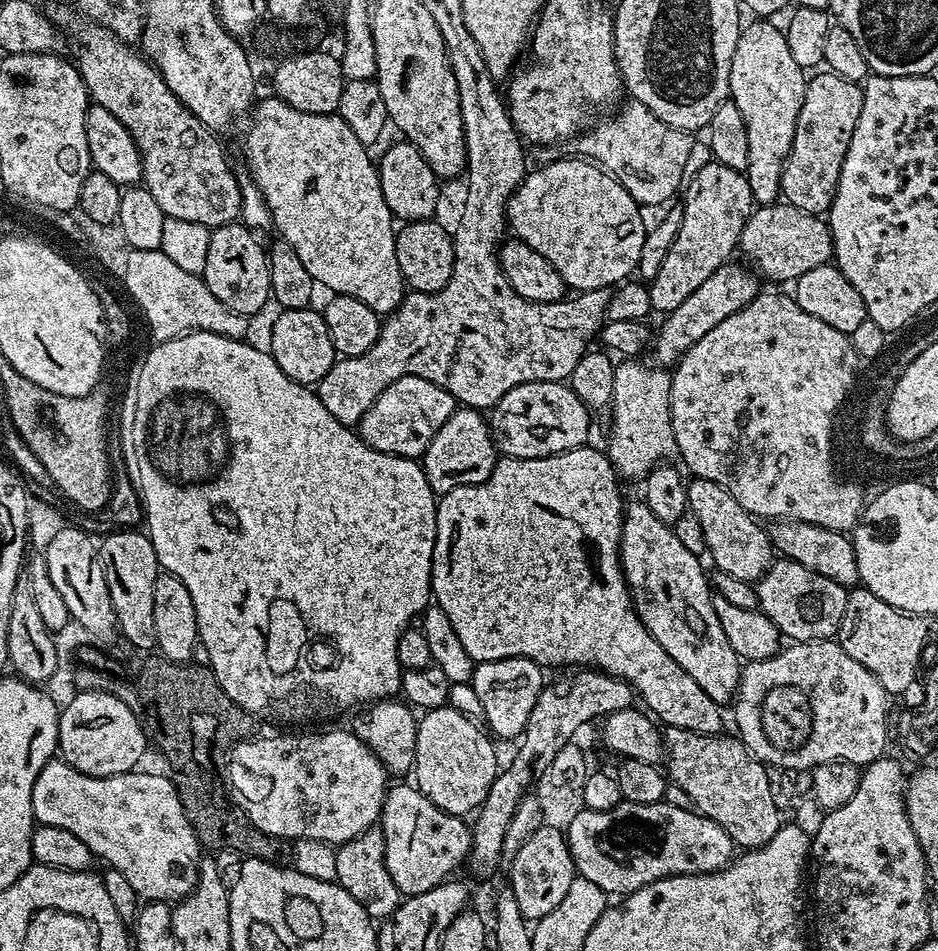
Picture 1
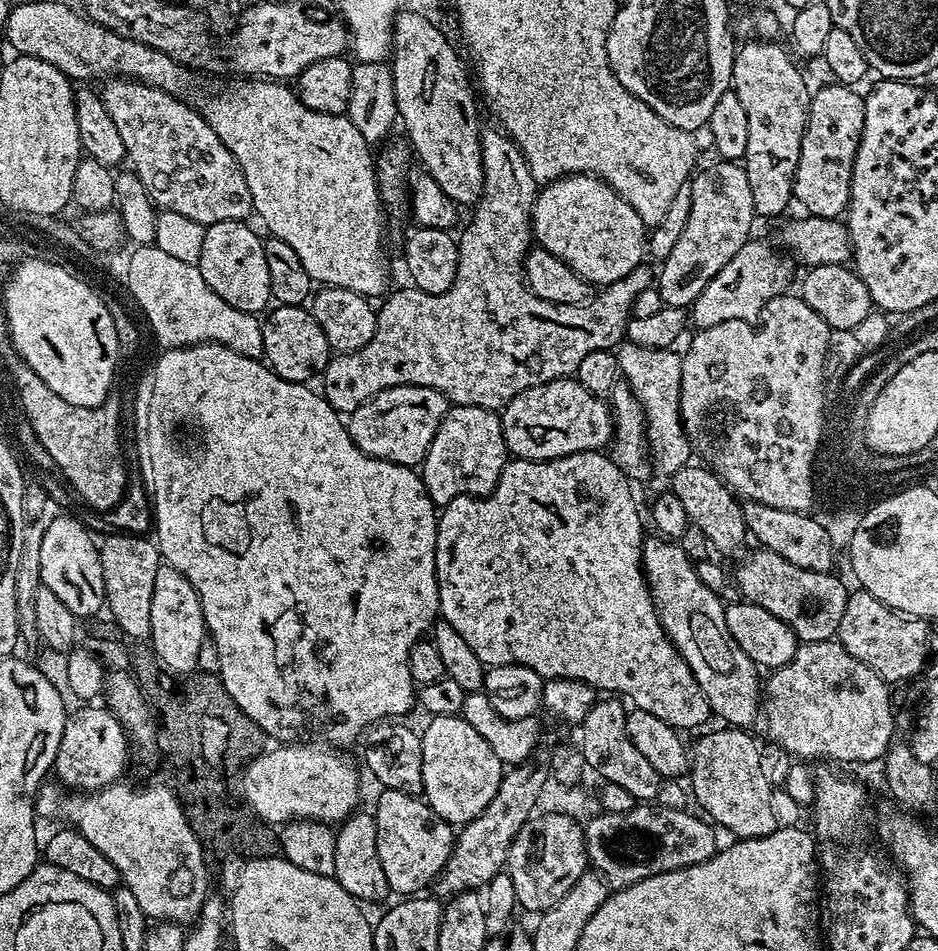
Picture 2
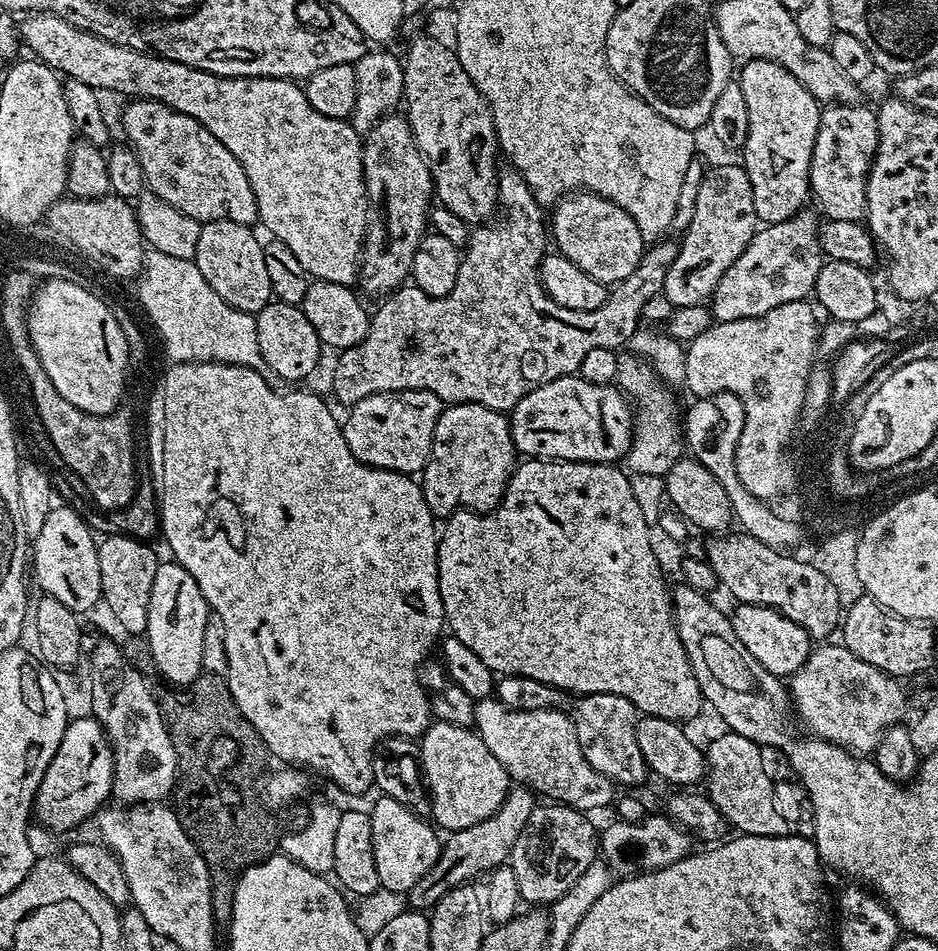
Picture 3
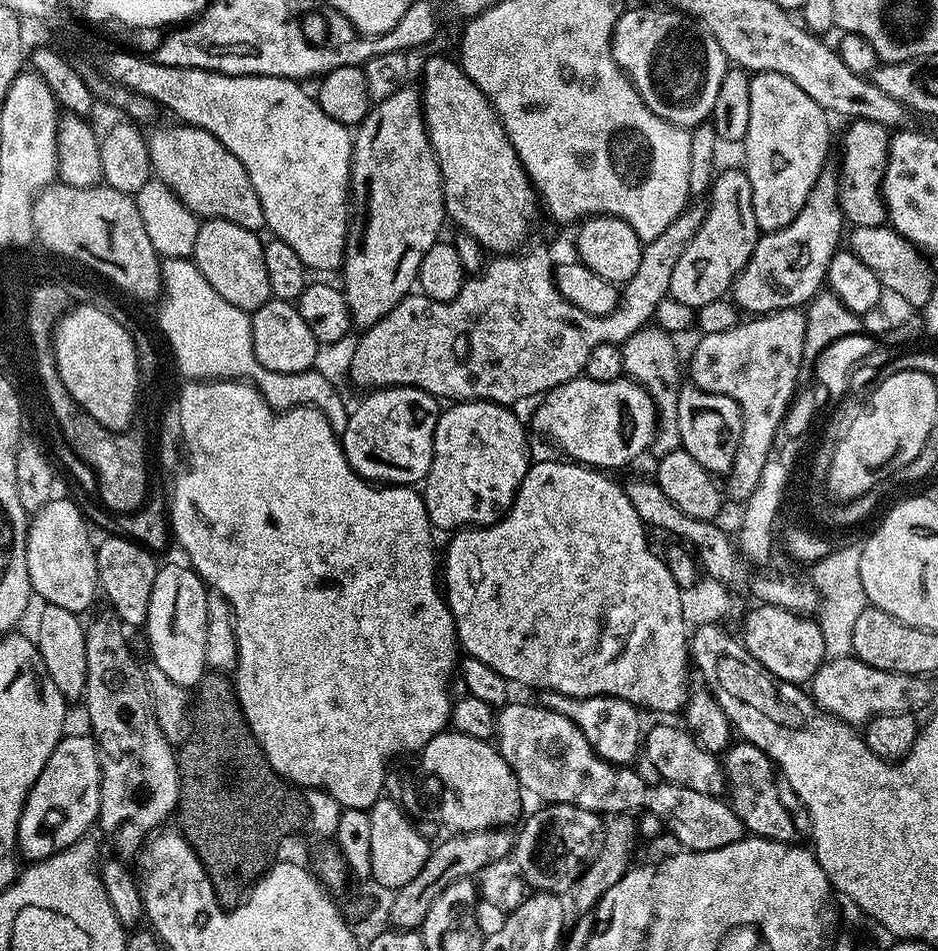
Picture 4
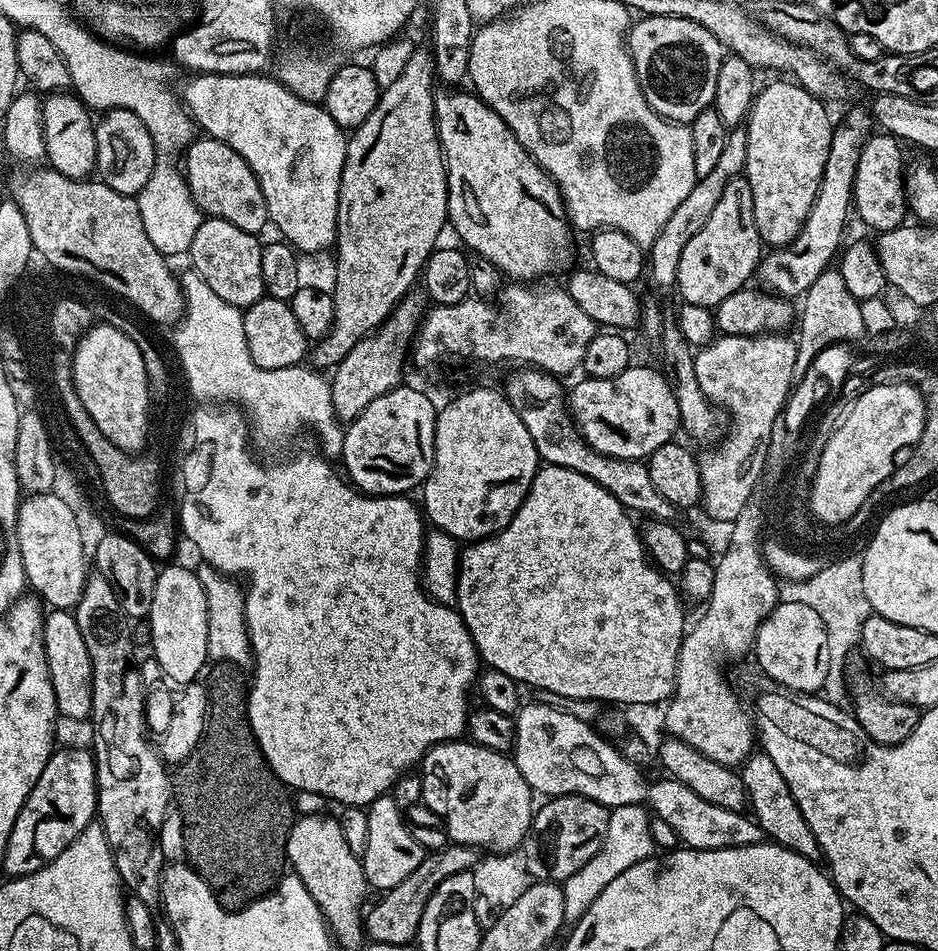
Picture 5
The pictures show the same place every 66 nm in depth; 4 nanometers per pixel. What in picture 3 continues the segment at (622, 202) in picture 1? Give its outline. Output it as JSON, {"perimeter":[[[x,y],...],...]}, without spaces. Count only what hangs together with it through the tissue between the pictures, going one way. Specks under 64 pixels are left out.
{"perimeter":[[[574,192],[564,196],[551,209],[550,236],[556,239],[559,255],[570,258],[578,270],[586,270],[590,278],[609,286],[622,282],[634,271],[642,258],[646,241],[638,230],[638,222],[605,196],[593,192]]]}

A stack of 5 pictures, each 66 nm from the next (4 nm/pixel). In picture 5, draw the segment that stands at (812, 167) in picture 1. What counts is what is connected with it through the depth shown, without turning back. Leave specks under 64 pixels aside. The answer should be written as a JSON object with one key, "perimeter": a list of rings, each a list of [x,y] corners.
{"perimeter":[[[873,134],[864,141],[858,154],[856,173],[854,174],[854,186],[852,187],[852,202],[855,215],[860,215],[860,220],[868,228],[873,228],[873,233],[889,232],[899,228],[905,223],[908,211],[908,197],[906,195],[906,159],[901,141],[895,136],[887,134]]]}

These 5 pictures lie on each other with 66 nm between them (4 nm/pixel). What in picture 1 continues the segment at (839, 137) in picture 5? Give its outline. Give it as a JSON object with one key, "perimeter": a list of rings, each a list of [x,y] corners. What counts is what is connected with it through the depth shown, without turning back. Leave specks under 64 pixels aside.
{"perimeter":[[[729,262],[714,270],[714,274],[710,274],[710,278],[706,278],[706,282],[702,282],[702,286],[698,286],[698,290],[694,290],[694,294],[690,294],[690,298],[682,302],[682,306],[678,306],[663,317],[664,325],[661,326],[660,333],[657,336],[655,333],[654,336],[654,348],[656,344],[654,360],[657,365],[675,365],[688,348],[694,346],[694,342],[698,342],[698,338],[704,337],[709,330],[714,330],[718,322],[726,322],[730,314],[738,314],[738,310],[742,310],[755,298],[757,292],[761,291],[762,284],[759,284],[761,281],[757,273],[751,267],[743,268],[736,263]]]}

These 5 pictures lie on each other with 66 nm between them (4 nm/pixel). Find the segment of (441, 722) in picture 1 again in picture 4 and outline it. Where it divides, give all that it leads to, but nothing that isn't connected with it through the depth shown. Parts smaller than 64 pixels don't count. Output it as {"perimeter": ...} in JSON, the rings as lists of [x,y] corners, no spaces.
{"perimeter":[[[445,730],[430,738],[428,745],[422,749],[423,756],[425,770],[433,772],[437,782],[444,787],[440,796],[440,820],[446,827],[452,828],[448,830],[453,833],[477,832],[512,826],[521,819],[522,789],[495,743],[470,738],[455,730]]]}

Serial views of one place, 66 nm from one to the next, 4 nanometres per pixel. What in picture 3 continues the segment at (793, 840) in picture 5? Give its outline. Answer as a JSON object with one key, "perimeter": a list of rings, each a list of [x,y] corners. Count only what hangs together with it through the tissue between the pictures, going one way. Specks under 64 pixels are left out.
{"perimeter":[[[724,730],[721,733],[721,736],[706,748],[706,785],[708,784],[706,792],[714,802],[714,806],[723,814],[725,821],[731,827],[733,824],[737,828],[735,830],[737,833],[746,836],[789,835],[788,820],[776,809],[776,792],[772,789],[772,780],[768,777],[767,770],[764,769],[765,753],[761,745],[731,730]]]}

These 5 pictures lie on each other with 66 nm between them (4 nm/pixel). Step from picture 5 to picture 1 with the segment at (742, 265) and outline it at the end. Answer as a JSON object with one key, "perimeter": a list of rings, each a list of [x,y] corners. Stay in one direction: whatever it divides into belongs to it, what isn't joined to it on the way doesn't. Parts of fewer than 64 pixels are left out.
{"perimeter":[[[707,163],[691,173],[683,189],[684,213],[677,237],[657,276],[647,285],[653,313],[667,314],[682,306],[714,270],[729,263],[733,259],[732,251],[737,251],[742,230],[753,214],[754,201],[747,175],[730,166]]]}

